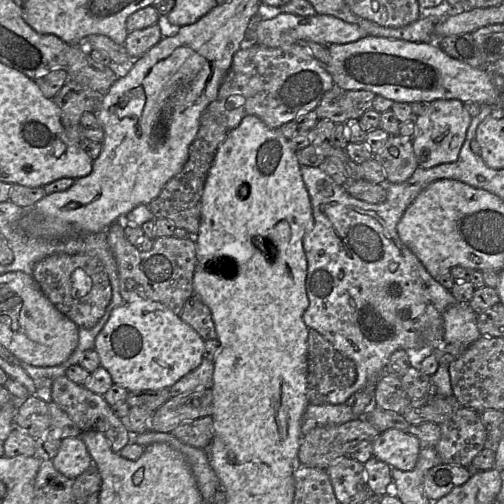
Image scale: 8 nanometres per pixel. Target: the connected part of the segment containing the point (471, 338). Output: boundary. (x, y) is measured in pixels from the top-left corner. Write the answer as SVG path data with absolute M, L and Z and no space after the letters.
M455 303L443 314L443 340L447 346L469 347L481 334L477 325L477 313L468 303Z

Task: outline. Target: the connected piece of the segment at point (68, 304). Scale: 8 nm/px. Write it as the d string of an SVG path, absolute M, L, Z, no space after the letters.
M54 254L38 261L32 277L52 304L79 328L90 329L103 317L111 297L109 277L102 261L89 254Z

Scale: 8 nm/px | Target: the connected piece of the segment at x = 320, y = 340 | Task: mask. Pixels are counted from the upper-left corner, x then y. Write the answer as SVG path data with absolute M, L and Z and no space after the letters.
M308 329L307 341L307 397L311 404L326 403L326 395L351 386L356 380L356 364L336 350L330 342L313 329Z

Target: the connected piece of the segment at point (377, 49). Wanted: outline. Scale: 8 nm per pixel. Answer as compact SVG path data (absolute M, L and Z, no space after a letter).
M367 35L355 42L330 44L328 49L330 61L325 68L332 76L334 84L345 91L371 91L393 102L403 103L457 99L463 104L499 105L498 91L489 73L450 57L436 44Z

